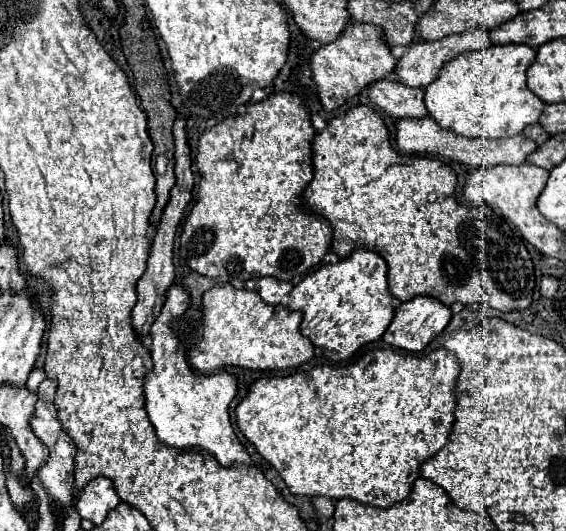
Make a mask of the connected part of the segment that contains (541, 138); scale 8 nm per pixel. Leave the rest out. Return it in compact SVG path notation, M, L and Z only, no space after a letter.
M535 124L535 126L529 126L529 128L527 128L527 138L535 140L537 144L543 144L543 142L549 138L549 134L543 130L541 124Z

